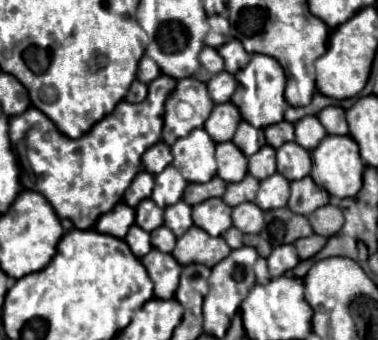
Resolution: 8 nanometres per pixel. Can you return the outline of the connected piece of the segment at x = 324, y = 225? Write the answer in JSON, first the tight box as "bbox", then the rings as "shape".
{"bbox":[309,205,343,237],"shape":[[[323,205],[315,213],[309,215],[309,221],[311,221],[311,227],[313,227],[315,233],[331,237],[331,235],[335,235],[341,229],[343,213],[335,205]]]}

